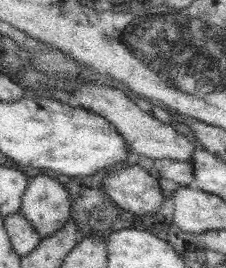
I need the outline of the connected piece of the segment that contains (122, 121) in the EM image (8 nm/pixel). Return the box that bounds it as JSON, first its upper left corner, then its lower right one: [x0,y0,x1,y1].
[74,81,199,162]

